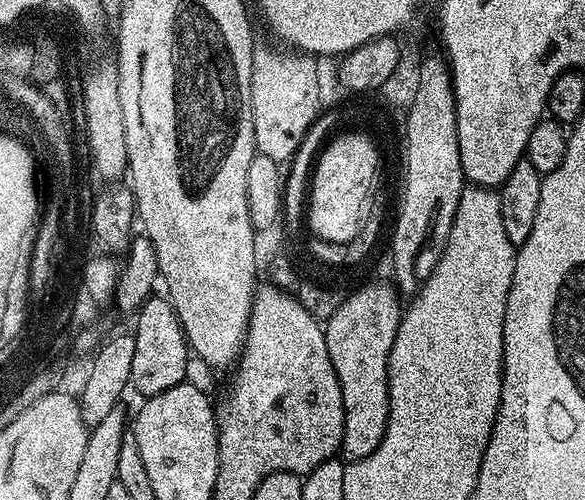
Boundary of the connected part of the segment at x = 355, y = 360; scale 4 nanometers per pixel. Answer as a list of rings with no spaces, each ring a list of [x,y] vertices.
[[[374,281],[342,302],[326,321],[327,350],[342,387],[344,409],[340,455],[345,462],[364,459],[385,437],[389,417],[388,361],[402,316],[399,292],[382,281]]]

